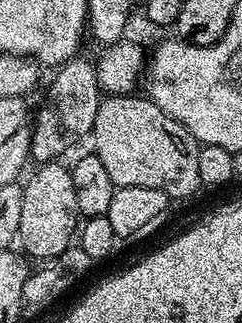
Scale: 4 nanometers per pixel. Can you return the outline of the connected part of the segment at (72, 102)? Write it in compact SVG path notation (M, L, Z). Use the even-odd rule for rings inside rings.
M76 57L64 63L62 67L54 72L55 75L51 79L51 84L47 87L47 96L43 99L43 104L39 107L39 112L34 112L35 124L30 124L29 130L31 133L31 159L36 164L42 165L45 163L54 163L62 160L63 154L74 145L78 139L88 138L93 129L93 121L97 117L97 109L101 98L101 88L99 78L95 72L95 63L92 60Z

